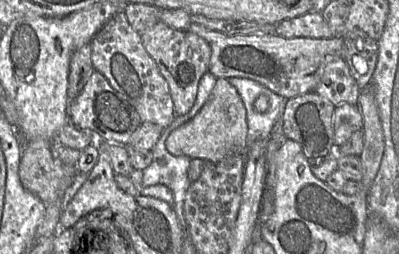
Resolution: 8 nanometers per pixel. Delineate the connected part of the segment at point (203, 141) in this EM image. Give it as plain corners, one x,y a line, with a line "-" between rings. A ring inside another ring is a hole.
217,78
215,86
200,111
190,121
175,129
166,140
166,149
173,156
187,156
219,162
247,150
247,113
236,87
227,78

